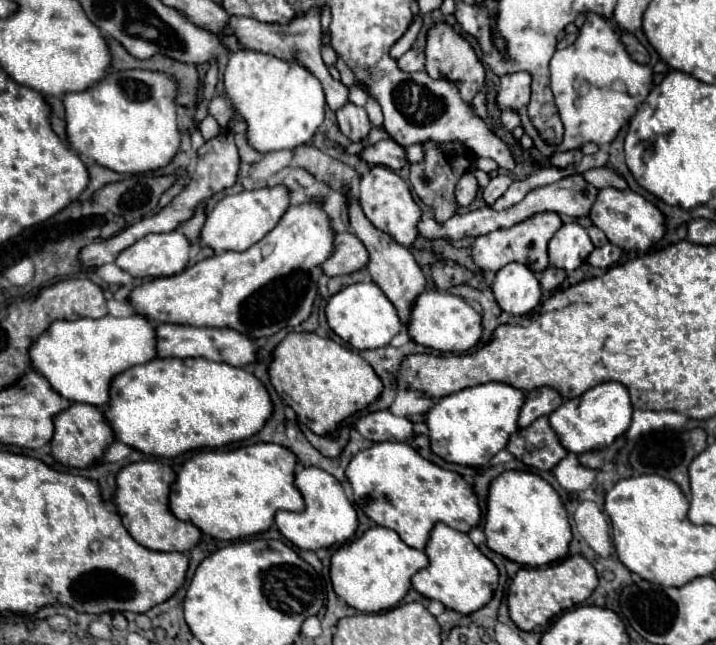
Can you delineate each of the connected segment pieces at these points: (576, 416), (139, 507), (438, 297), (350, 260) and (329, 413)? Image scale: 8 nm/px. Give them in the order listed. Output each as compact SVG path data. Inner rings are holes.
M600 383L588 389L582 397L564 401L550 417L550 427L558 435L560 443L566 451L576 455L586 451L600 451L614 443L616 437L624 435L632 421L632 403L628 397L628 389L622 383Z
M138 461L126 465L116 477L116 505L128 533L152 551L190 551L202 537L202 531L172 515L168 505L170 485L176 481L172 467L158 461Z
M428 289L414 303L406 331L416 343L424 347L432 347L442 353L464 353L480 343L484 327L482 327L482 313L476 311L472 305L468 305L462 297Z
M336 233L336 253L322 265L328 277L350 275L354 271L362 271L370 261L370 253L366 245L354 233Z
M290 333L274 351L270 379L276 393L316 435L336 435L348 417L366 409L384 389L380 377L356 351L316 333Z

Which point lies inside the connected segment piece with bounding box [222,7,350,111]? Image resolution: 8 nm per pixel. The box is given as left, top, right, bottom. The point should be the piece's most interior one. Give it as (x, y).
(300, 40)

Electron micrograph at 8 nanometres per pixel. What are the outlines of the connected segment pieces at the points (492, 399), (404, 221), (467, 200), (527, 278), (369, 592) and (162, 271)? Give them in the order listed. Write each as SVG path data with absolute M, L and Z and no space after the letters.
M484 383L438 399L438 403L426 413L432 451L456 465L488 465L490 459L506 447L508 437L518 431L516 421L524 399L524 391L506 383Z
M376 165L366 175L362 175L362 179L360 179L360 207L362 207L364 215L368 217L368 221L376 229L388 233L398 245L410 249L414 245L414 241L418 239L416 225L422 217L422 209L418 207L418 203L414 203L414 199L410 195L410 187L392 169Z
M464 173L460 177L460 181L456 183L456 189L454 189L458 207L468 207L474 201L476 193L478 193L478 181L476 181L476 177L472 173Z
M510 263L496 273L492 293L498 305L510 315L528 315L542 301L542 287L530 269L522 263Z
M372 527L360 539L342 545L332 555L330 579L338 597L342 597L350 607L364 613L378 613L396 607L408 589L414 573L428 565L424 551L408 547L400 535L388 527Z
M150 233L124 249L116 265L134 277L170 277L186 269L190 243L178 233Z

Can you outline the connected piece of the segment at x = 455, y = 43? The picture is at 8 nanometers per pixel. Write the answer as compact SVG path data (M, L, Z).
M440 23L430 29L424 53L426 53L428 75L434 79L444 77L444 79L454 81L462 93L462 99L466 103L472 103L472 97L484 87L484 67L478 61L472 45L466 39L462 39L458 33L454 33L454 29L448 23Z

